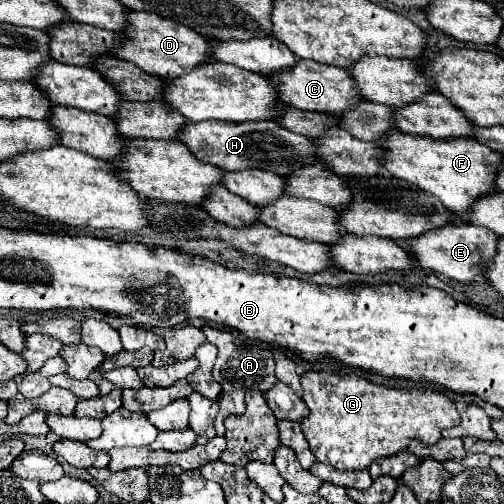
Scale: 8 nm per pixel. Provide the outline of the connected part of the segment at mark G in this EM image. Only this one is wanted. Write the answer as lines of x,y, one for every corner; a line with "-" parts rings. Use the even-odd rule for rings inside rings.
305,372
301,374
303,402
309,408
309,416
301,420
301,430
309,442
311,452
323,464
335,466
337,470
363,470
371,462
395,452
407,450
409,440
419,438
423,444
435,444
441,438
443,428
459,424
459,412
453,400
441,392
421,392
417,388
383,388
357,374
333,374
333,372

